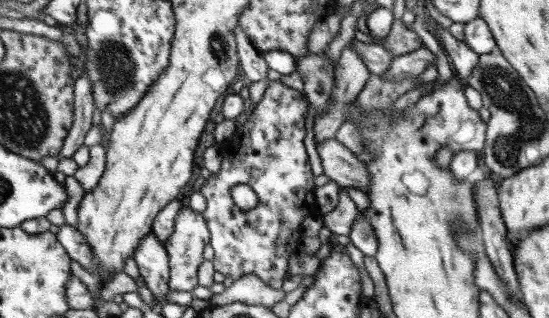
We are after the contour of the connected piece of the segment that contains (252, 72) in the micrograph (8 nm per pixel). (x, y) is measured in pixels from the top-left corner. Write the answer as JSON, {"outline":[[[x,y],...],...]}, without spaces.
{"outline":[[[239,26],[236,35],[241,40],[240,45],[240,62],[243,66],[242,78],[248,81],[263,81],[267,79],[269,66],[263,53],[254,45],[250,37]]]}

